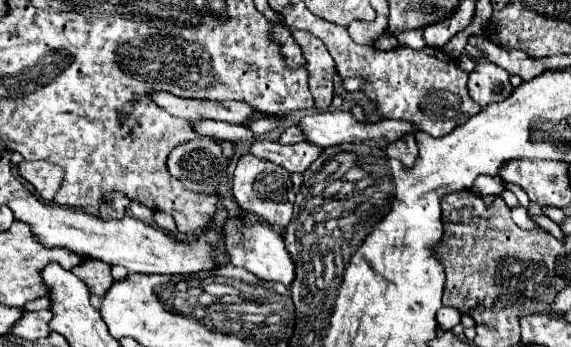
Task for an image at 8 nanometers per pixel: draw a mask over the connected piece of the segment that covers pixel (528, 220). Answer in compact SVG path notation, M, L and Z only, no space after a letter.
M515 207L515 209L511 211L511 215L513 215L513 221L515 221L521 229L527 229L527 231L531 231L531 229L541 229L541 227L533 221L533 217L529 215L529 211L523 209L523 207Z

